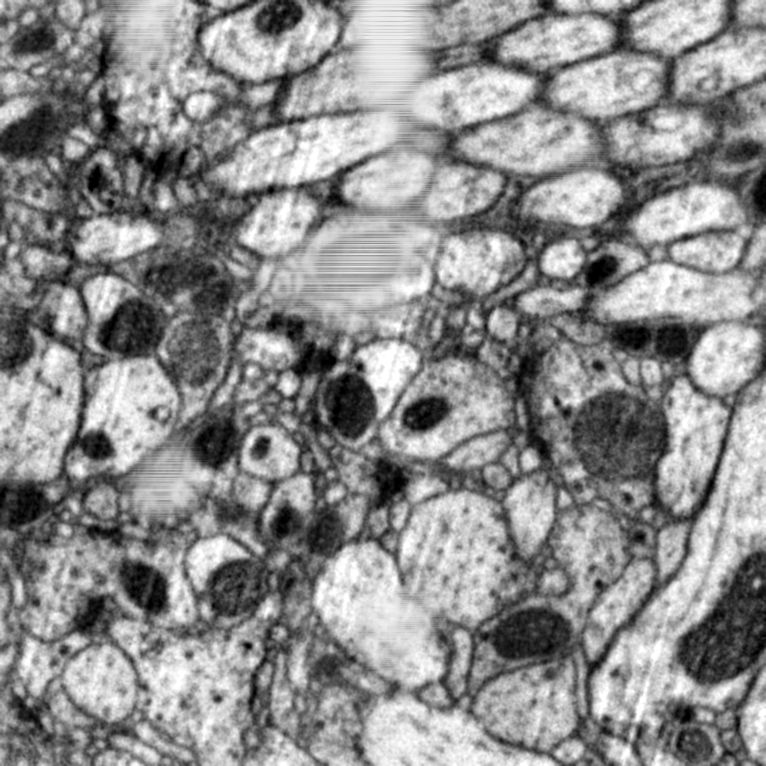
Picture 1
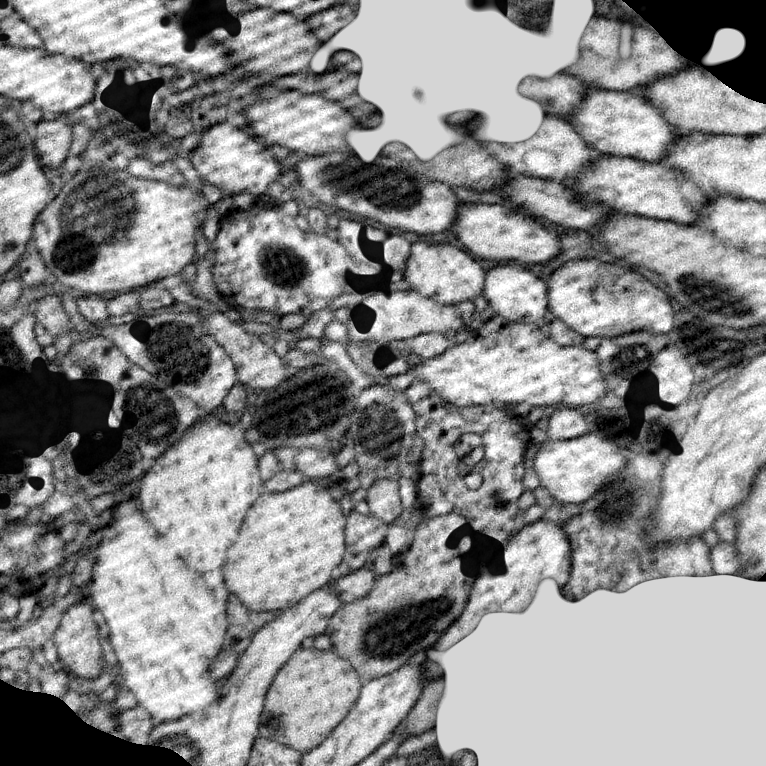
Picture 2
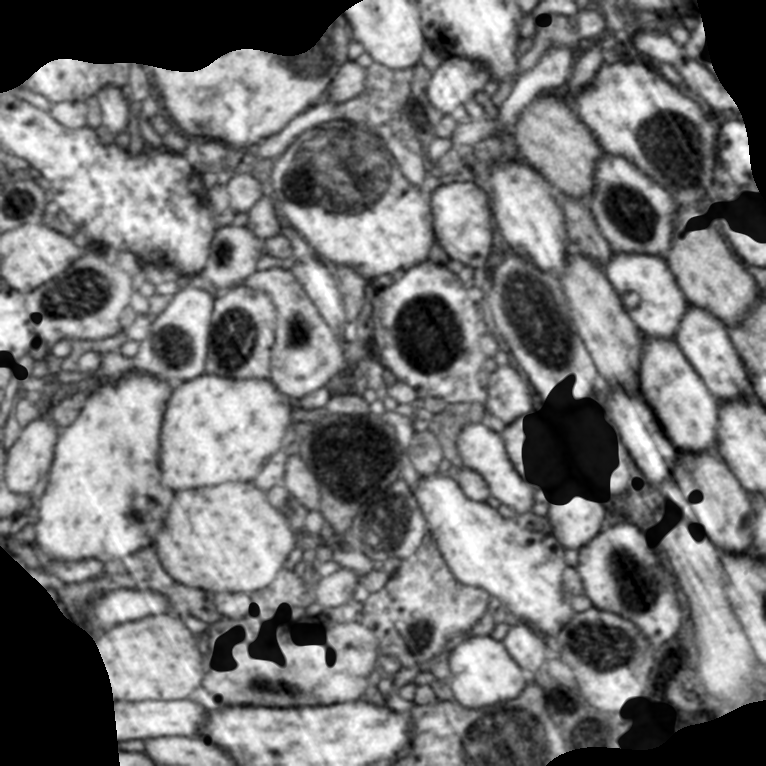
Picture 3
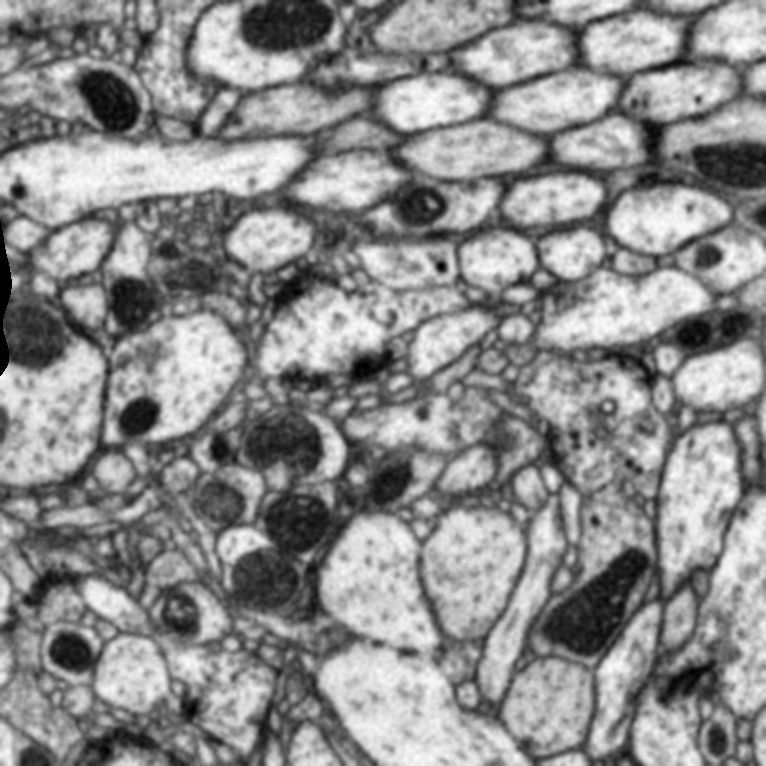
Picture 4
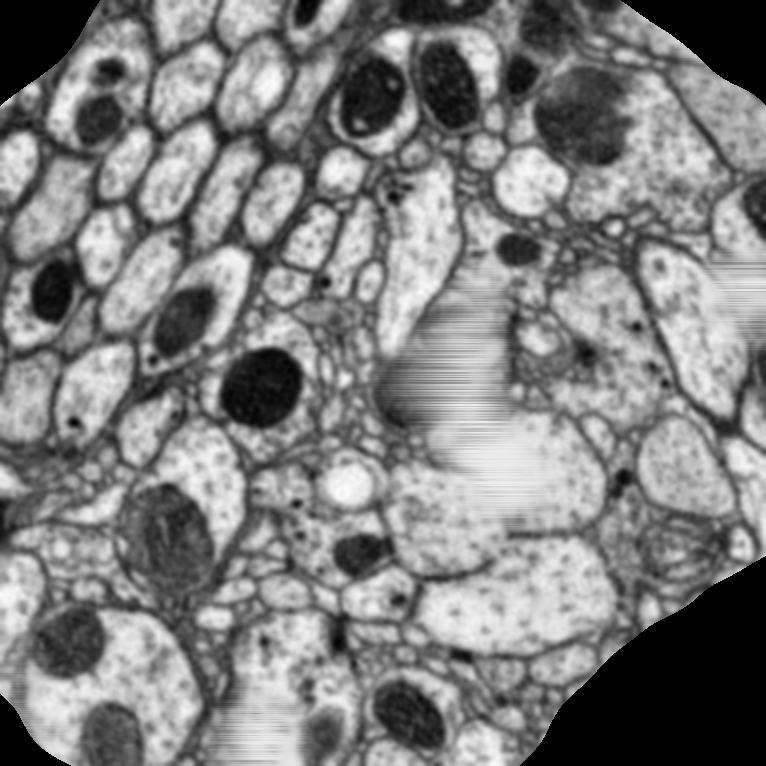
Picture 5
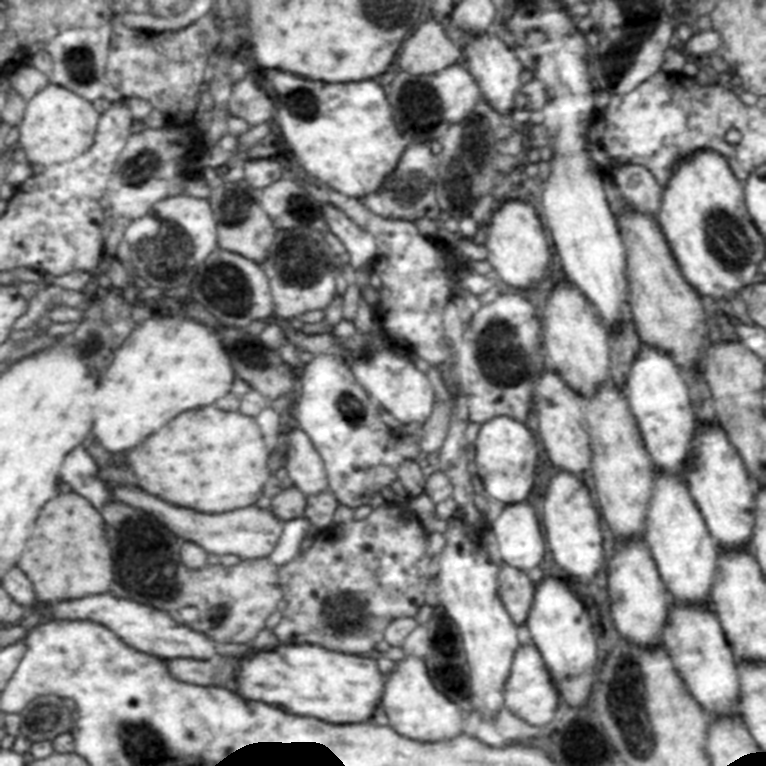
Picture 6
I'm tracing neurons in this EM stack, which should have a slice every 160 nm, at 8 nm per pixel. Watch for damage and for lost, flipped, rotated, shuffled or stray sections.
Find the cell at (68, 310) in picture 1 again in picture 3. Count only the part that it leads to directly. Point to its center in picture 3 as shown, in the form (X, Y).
(349, 85)

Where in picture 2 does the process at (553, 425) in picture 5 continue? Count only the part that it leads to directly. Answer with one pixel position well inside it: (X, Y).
(292, 542)

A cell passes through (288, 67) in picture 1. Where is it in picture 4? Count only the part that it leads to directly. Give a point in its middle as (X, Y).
(262, 42)

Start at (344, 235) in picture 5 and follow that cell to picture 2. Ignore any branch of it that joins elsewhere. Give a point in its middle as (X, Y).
(402, 315)

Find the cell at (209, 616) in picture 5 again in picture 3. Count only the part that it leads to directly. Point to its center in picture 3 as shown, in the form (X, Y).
(244, 192)

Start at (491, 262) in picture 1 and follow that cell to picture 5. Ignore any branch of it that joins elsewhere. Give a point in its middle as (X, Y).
(311, 241)

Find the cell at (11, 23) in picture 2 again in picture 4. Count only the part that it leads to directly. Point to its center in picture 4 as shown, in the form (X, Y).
(23, 234)

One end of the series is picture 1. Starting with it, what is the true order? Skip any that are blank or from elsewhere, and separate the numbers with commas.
1, 6, 4, 2, 3, 5

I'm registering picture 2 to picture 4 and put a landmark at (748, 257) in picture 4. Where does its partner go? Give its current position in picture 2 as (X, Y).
(679, 376)

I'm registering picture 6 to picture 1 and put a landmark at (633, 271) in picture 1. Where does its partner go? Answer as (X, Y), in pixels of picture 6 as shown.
(509, 624)

